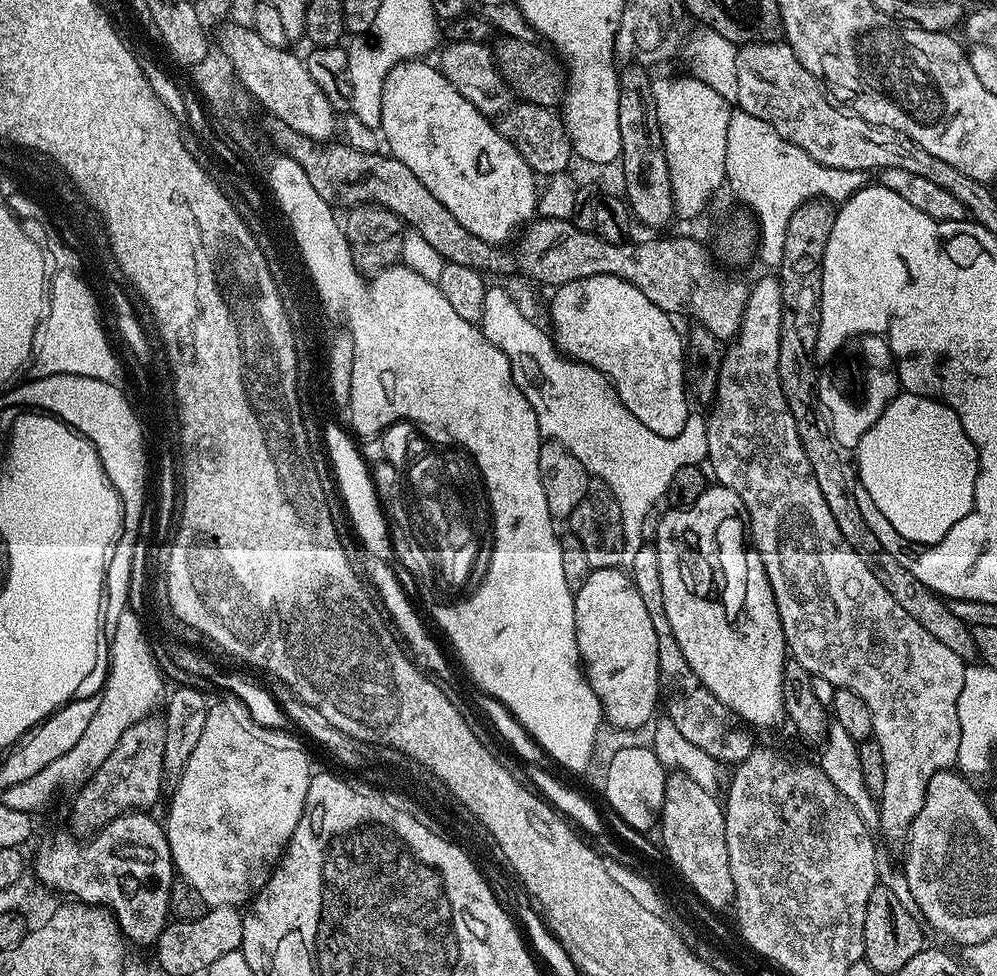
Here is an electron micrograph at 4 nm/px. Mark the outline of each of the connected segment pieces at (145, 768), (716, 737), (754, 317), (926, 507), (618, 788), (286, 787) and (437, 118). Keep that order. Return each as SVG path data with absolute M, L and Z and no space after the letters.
M153 714L134 722L122 738L118 738L118 746L110 750L106 762L94 770L94 774L80 785L72 800L71 831L77 837L88 838L104 828L114 818L124 816L133 810L152 810L160 800L160 791L166 788L164 763L162 756L166 754L166 730L164 721Z
M645 542L630 561L630 575L638 594L642 594L642 602L646 602L646 611L650 614L650 622L654 622L654 634L658 634L658 674L664 672L664 680L660 683L662 708L666 716L674 722L674 726L682 732L687 741L704 750L710 758L721 765L735 766L745 760L757 747L753 729L740 732L745 723L736 716L702 686L698 674L690 670L690 662L686 662L686 654L682 654L682 646L674 638L674 630L670 630L670 618L666 618L666 606L662 602L662 574L658 570L658 550L655 543Z
M775 275L764 276L756 285L754 283L751 285L740 333L735 340L727 345L724 352L724 361L714 397L716 409L713 410L712 417L709 415L706 420L708 426L708 455L706 460L707 463L712 463L713 473L711 472L711 475L714 480L714 475L716 475L715 483L719 487L734 490L734 494L738 494L738 498L742 498L746 513L746 528L750 533L750 544L754 552L754 547L756 547L755 555L762 562L770 586L774 590L778 614L782 618L784 643L788 645L791 659L802 662L802 666L806 666L806 670L814 678L820 679L821 676L826 683L832 684L833 689L854 690L854 694L858 694L858 698L862 698L862 702L866 702L866 706L870 706L872 736L878 742L878 746L882 746L882 758L886 762L886 782L882 782L882 790L878 794L880 810L878 827L886 839L903 841L907 837L908 827L912 825L918 810L922 808L922 802L926 798L926 786L930 782L930 778L934 778L934 774L939 772L949 771L956 764L958 738L960 737L958 694L962 694L962 678L964 677L966 661L958 654L954 654L954 650L950 650L943 642L938 642L938 638L934 638L934 634L930 634L930 630L918 626L918 622L914 622L914 618L910 618L910 614L906 614L906 610L902 610L902 606L898 606L898 602L894 602L894 598L890 598L890 590L886 590L886 586L882 586L882 582L878 582L878 578L874 578L874 574L870 574L870 566L866 566L866 562L862 562L862 558L858 558L858 554L854 554L854 550L850 550L850 542L846 542L846 538L842 538L842 530L838 530L838 522L834 522L834 514L830 514L830 506L826 504L826 498L822 496L822 490L818 488L818 482L812 473L810 462L806 458L806 450L802 450L802 442L798 438L798 426L794 422L794 414L790 414L790 406L786 402L784 391L780 385L778 358L783 313L784 303L780 293L780 282Z
M906 390L899 393L885 408L878 422L862 436L854 457L863 488L893 533L918 544L937 544L946 528L950 528L960 516L968 514L974 470L979 467L979 456L952 407L937 397L913 392Z
M632 744L629 748L620 748L608 760L608 769L604 772L604 796L608 804L629 824L640 832L648 832L660 822L660 812L664 808L664 781L666 767L659 761L651 747L643 748Z
M224 698L217 702L209 703L206 714L206 726L202 735L198 737L198 746L194 746L194 754L190 754L190 762L186 762L186 770L182 770L180 780L171 789L172 801L168 804L168 820L166 819L166 831L170 842L170 854L172 855L173 869L178 873L179 879L185 880L190 886L202 894L209 908L235 908L239 909L240 904L247 905L255 897L257 892L270 878L273 868L280 862L281 856L287 848L294 830L301 819L301 801L304 799L305 784L307 783L308 767L313 761L304 749L300 740L295 740L288 730L278 728L267 728L259 725L251 717L250 710L242 701L235 698Z
M424 58L404 60L390 74L386 74L382 94L382 118L379 131L387 151L402 166L407 166L418 177L418 182L470 230L491 244L503 245L517 235L537 215L537 173L518 154L518 150L498 131L497 125L483 116L450 82L440 73L435 63L427 64Z

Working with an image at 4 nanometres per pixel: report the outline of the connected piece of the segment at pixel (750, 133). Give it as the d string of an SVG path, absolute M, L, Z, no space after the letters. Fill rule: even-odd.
M736 124L736 128L726 126L726 134L732 132L732 140L740 140L740 152L726 152L726 184L732 192L745 204L747 211L754 217L754 223L758 229L758 249L760 248L760 260L764 264L772 264L778 266L782 262L782 250L786 246L786 226L790 226L790 214L794 214L794 210L798 210L798 206L802 206L807 200L827 200L829 202L843 202L849 200L854 195L852 188L848 188L848 184L852 184L852 180L856 180L858 170L834 170L834 166L822 166L822 162L814 162L814 158L810 158L810 154L806 154L806 150L802 150L798 146L794 146L794 142L790 142L786 138L782 138L774 127L763 124Z

